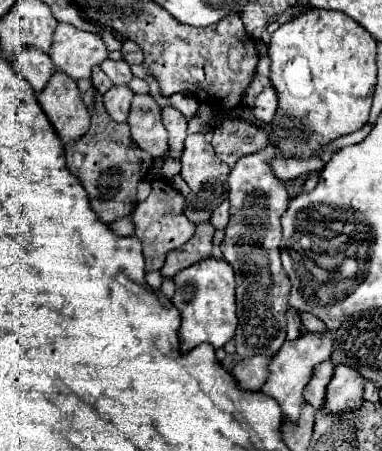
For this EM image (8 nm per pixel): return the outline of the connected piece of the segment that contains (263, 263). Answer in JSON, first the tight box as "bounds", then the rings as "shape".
{"bounds":[220,146,290,358],"shape":[[[274,146],[262,152],[244,156],[228,174],[228,200],[230,200],[230,222],[224,230],[220,244],[224,260],[234,268],[236,274],[236,316],[238,326],[234,334],[236,354],[240,358],[252,356],[274,356],[286,340],[286,310],[290,280],[280,262],[280,240],[282,226],[280,216],[288,208],[288,192],[284,184],[274,176],[268,160],[276,156]]]}

